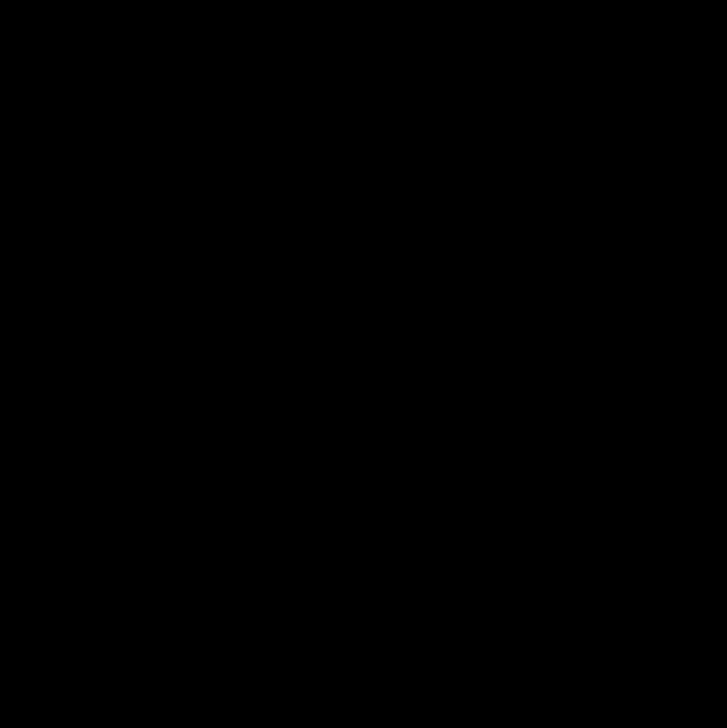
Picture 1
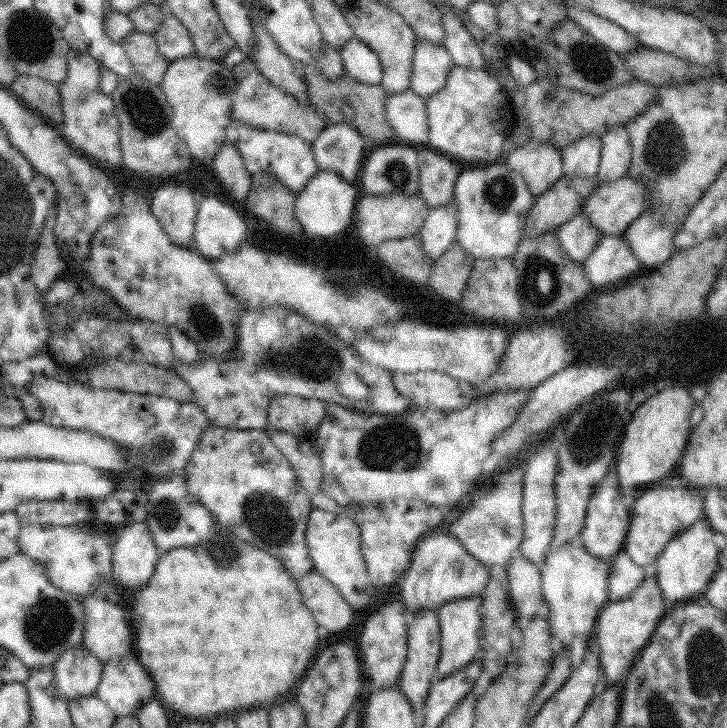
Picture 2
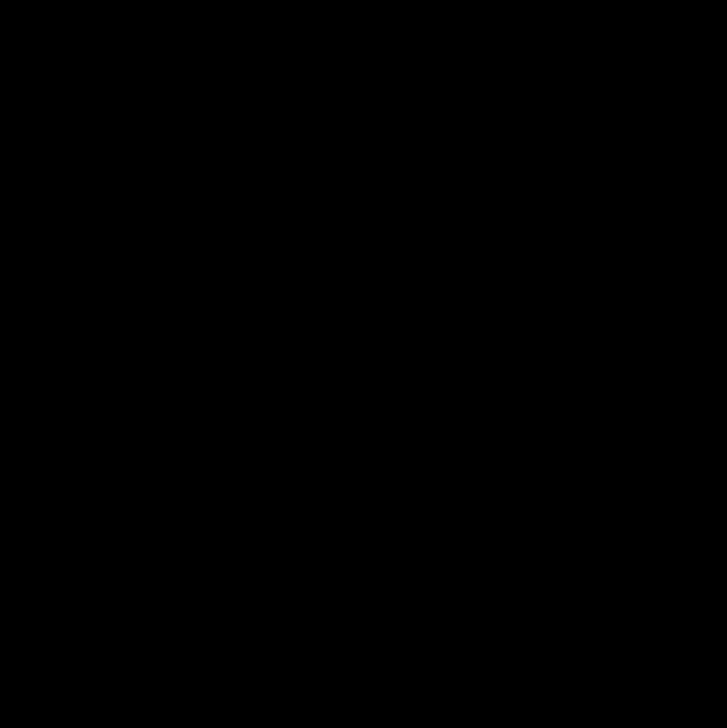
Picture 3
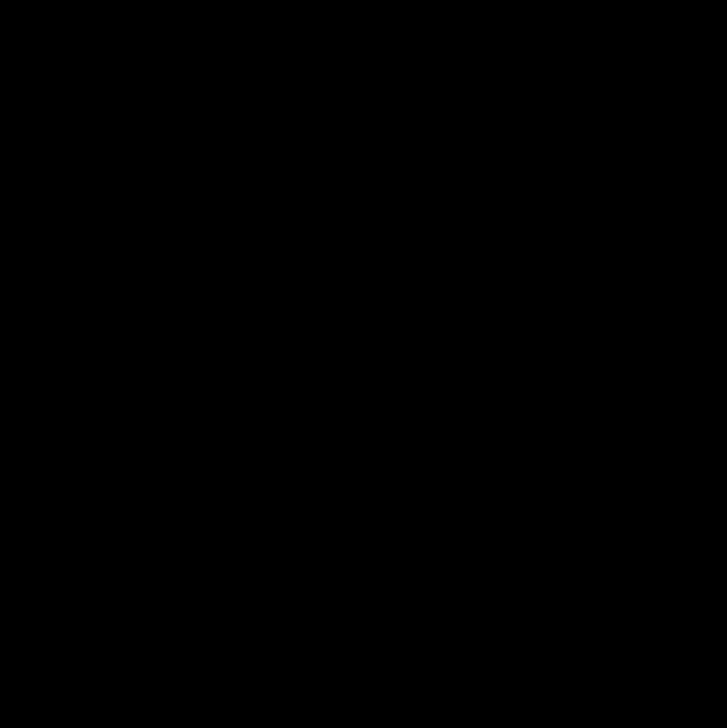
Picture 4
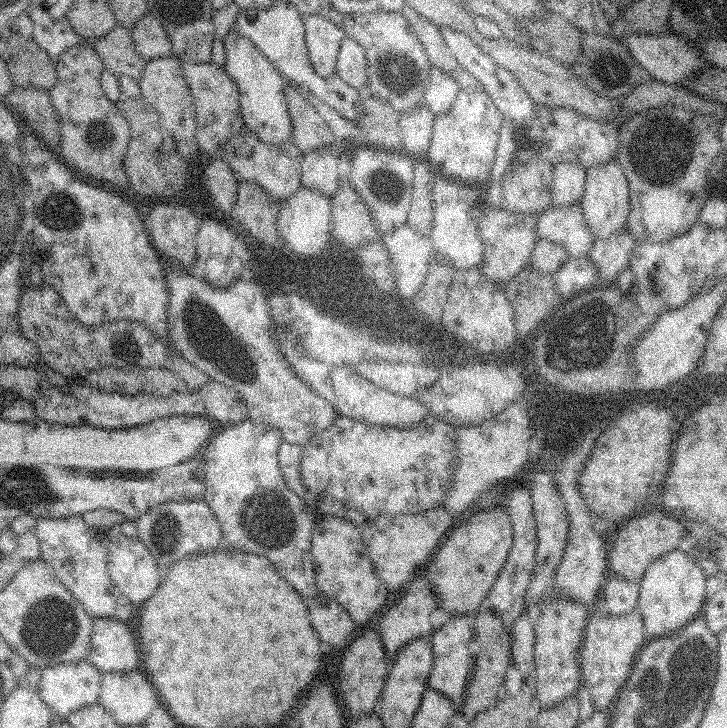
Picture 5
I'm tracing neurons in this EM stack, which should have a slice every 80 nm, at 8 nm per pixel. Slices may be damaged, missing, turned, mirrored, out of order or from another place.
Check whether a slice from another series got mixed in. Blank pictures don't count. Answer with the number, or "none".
none

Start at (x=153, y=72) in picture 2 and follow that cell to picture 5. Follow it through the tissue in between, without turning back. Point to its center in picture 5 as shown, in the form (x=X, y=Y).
(x=117, y=50)

